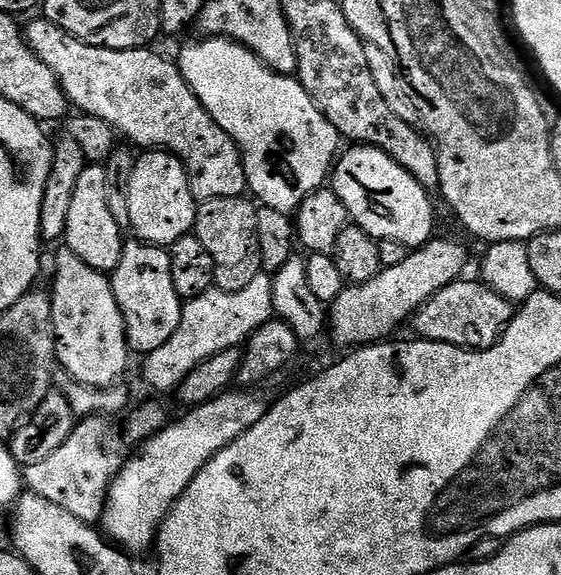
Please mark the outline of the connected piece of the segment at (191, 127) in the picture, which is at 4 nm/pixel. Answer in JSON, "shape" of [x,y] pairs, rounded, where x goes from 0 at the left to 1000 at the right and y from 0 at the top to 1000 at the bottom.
{"shape":[[[68,30],[62,40],[45,42],[43,59],[46,77],[100,130],[119,172],[141,195],[169,200],[193,210],[193,217],[200,217],[212,237],[226,235],[241,249],[237,250],[241,257],[287,259],[323,277],[326,287],[332,289],[335,315],[348,348],[422,346],[440,337],[439,296],[431,285],[430,263],[414,245],[414,238],[399,231],[399,224],[392,224],[385,210],[378,210],[364,183],[357,183],[349,162],[319,127],[316,108],[303,104],[301,110],[292,97],[280,96],[275,85],[209,89],[166,82],[143,73],[98,40],[87,40],[78,30]]]}

